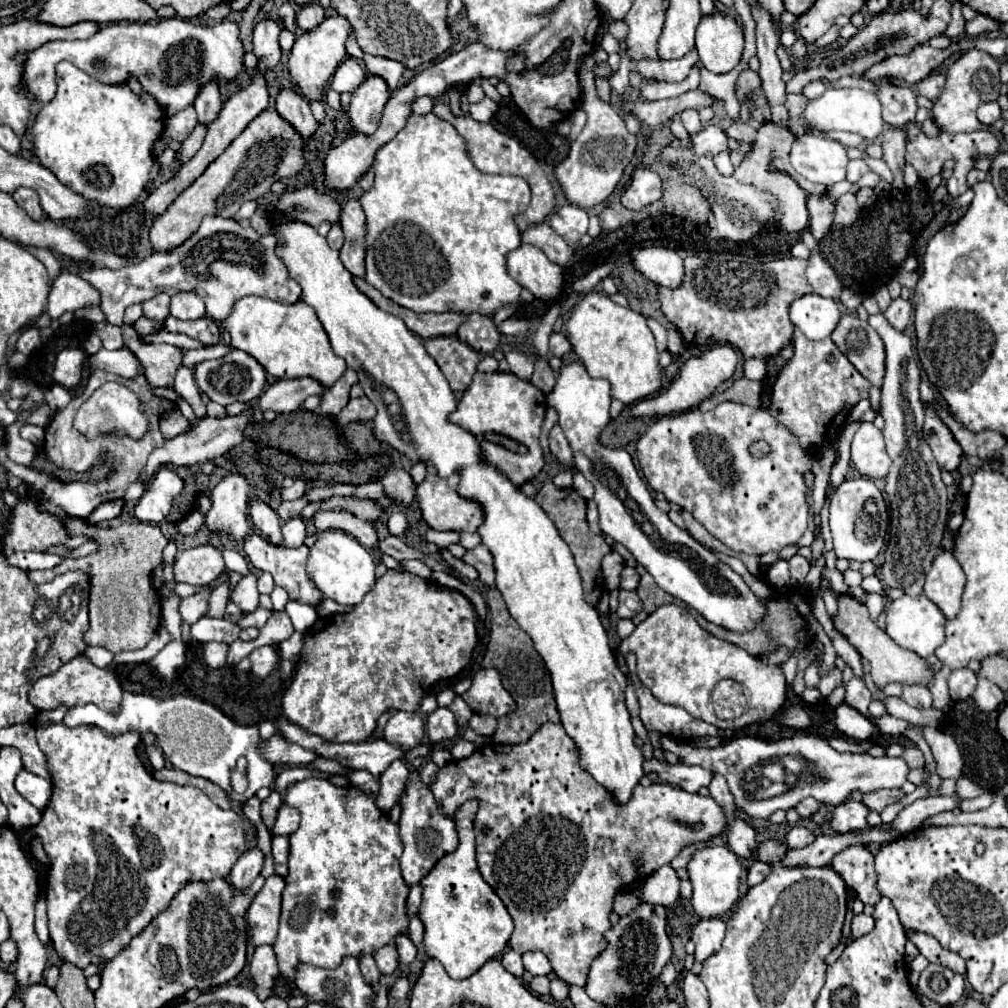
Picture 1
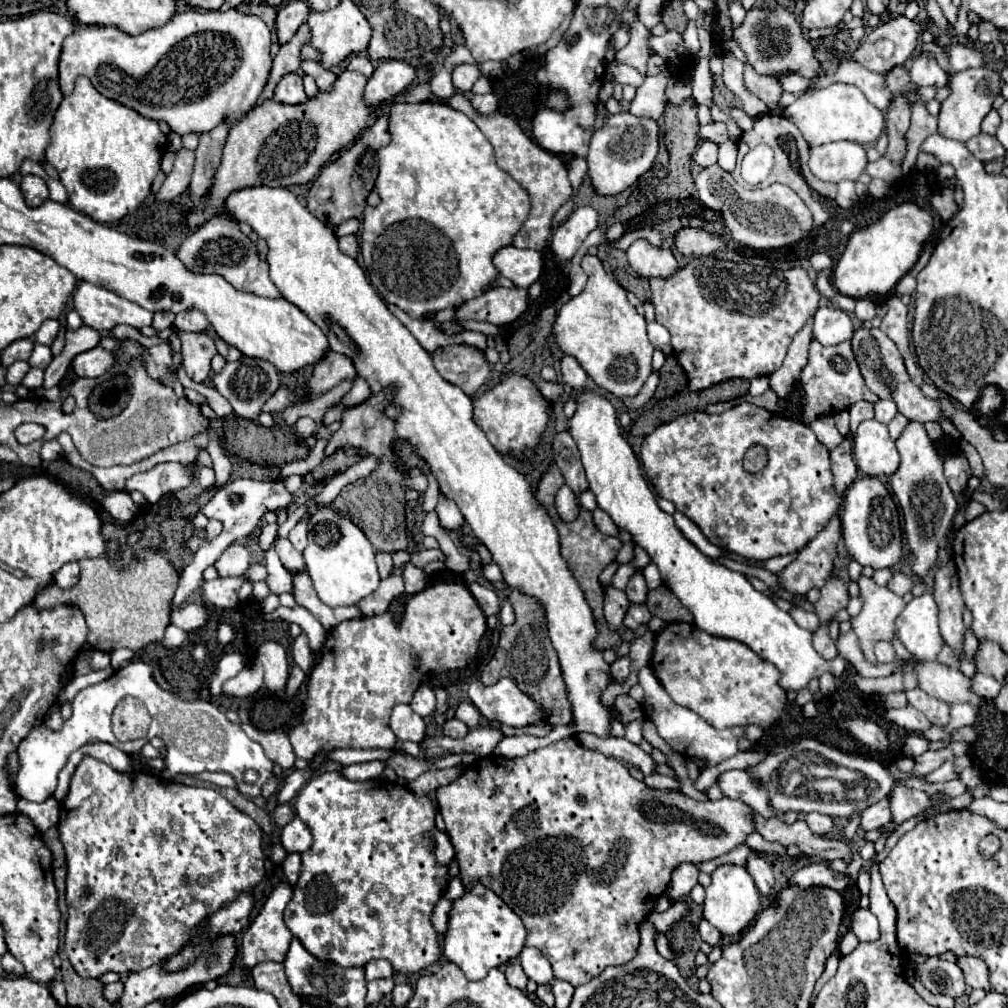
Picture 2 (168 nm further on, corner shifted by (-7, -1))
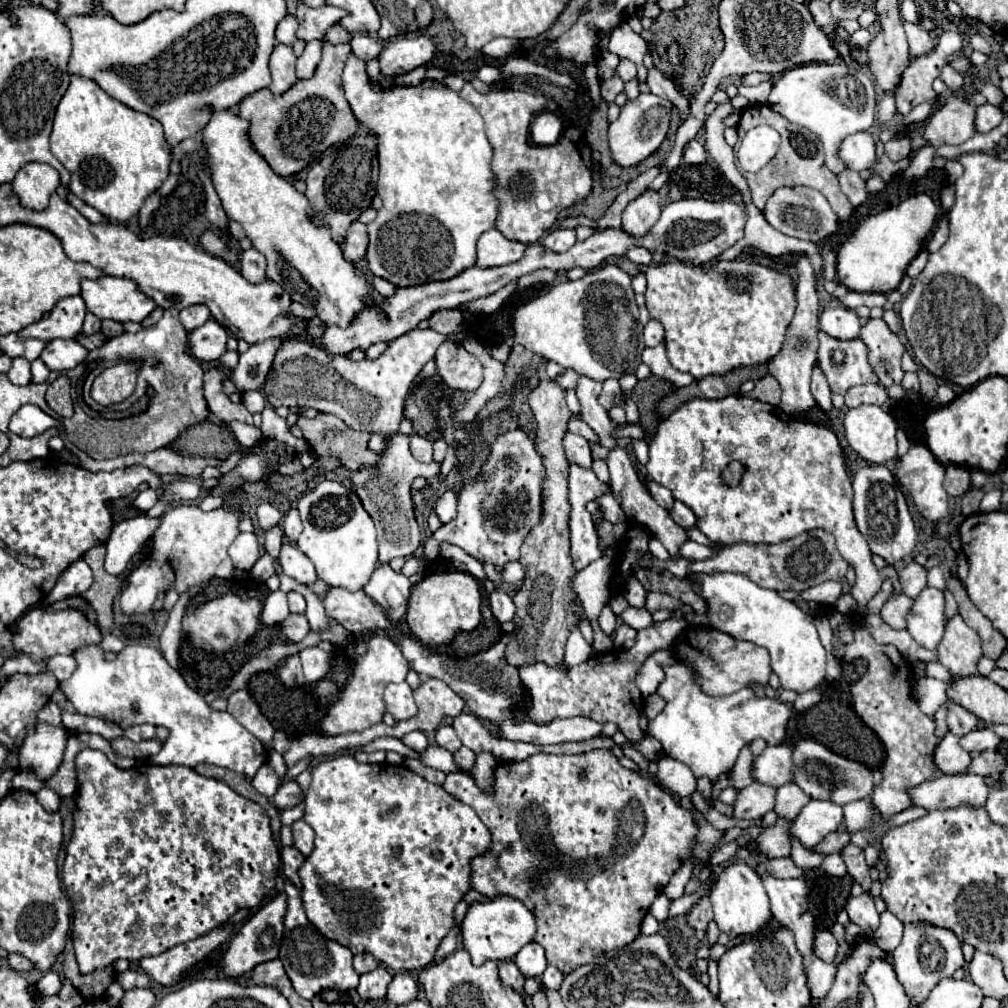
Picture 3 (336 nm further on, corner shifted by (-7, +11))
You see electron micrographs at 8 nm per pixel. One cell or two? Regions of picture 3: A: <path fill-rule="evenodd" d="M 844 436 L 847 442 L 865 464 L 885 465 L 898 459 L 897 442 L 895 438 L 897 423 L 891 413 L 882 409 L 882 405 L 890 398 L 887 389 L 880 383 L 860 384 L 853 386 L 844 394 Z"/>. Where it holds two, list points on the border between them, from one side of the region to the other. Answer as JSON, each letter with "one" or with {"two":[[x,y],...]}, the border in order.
{"A":{"two":[[881,406],[874,403],[862,403],[845,409]]}}

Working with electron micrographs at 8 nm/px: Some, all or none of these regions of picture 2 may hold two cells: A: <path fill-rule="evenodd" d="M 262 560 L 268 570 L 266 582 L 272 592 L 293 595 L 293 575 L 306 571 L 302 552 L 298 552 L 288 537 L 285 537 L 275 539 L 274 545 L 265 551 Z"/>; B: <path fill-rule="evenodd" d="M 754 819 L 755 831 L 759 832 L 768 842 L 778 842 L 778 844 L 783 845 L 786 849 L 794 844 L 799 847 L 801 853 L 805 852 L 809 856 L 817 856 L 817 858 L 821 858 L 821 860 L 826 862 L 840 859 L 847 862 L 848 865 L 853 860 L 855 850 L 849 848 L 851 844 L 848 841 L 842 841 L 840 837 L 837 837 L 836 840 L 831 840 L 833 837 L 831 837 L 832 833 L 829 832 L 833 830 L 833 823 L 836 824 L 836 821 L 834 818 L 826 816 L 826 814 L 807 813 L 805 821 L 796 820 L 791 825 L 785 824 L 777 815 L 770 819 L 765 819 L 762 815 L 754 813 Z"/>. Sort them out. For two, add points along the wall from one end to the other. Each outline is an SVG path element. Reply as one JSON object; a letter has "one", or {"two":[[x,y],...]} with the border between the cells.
{"A":{"two":[[274,545],[280,564],[292,575]]},"B":{"two":[[805,821],[813,833],[820,836],[830,836]]}}

